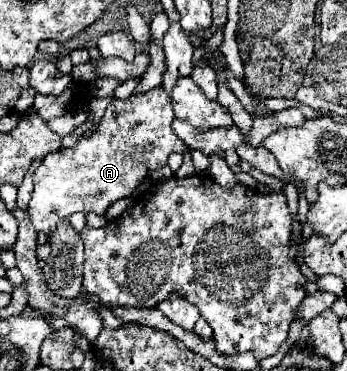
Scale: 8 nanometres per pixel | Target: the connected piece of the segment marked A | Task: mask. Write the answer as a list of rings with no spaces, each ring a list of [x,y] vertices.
[[[161,86],[127,101],[113,99],[91,137],[45,155],[33,175],[35,189],[27,209],[35,231],[51,237],[55,225],[75,211],[105,215],[111,203],[129,197],[147,175],[165,167],[171,153],[185,153],[187,145],[171,129],[171,118],[171,99]]]

